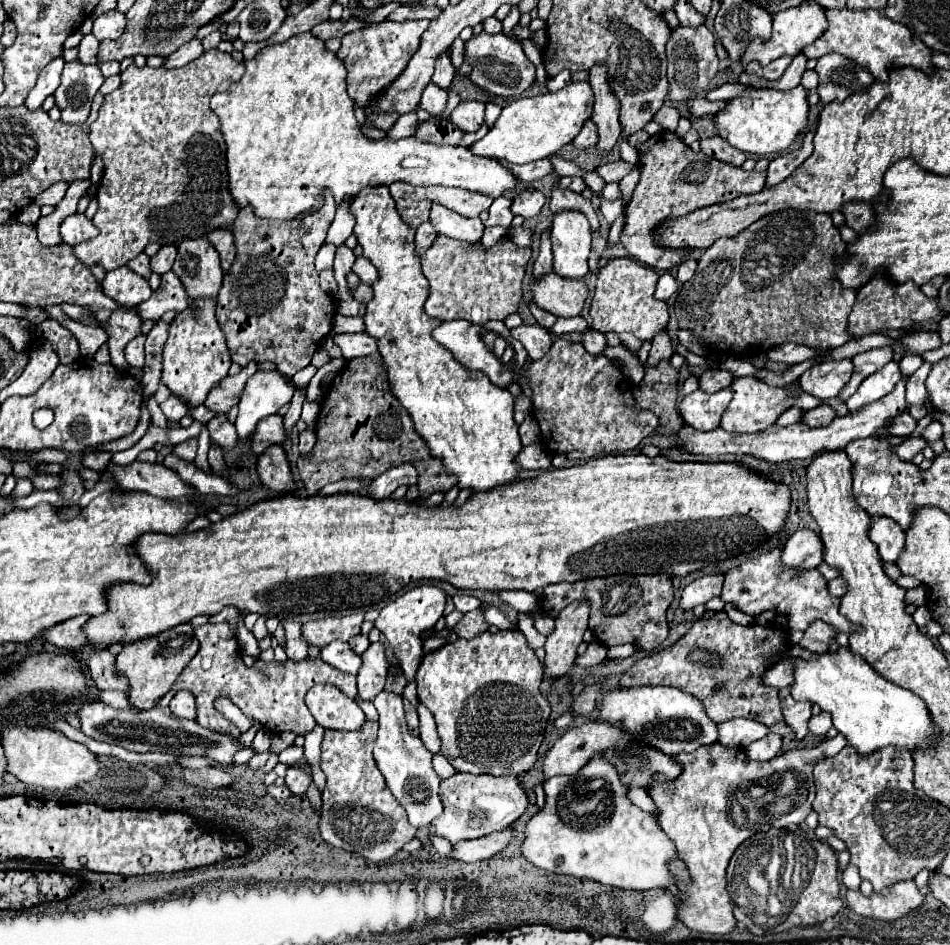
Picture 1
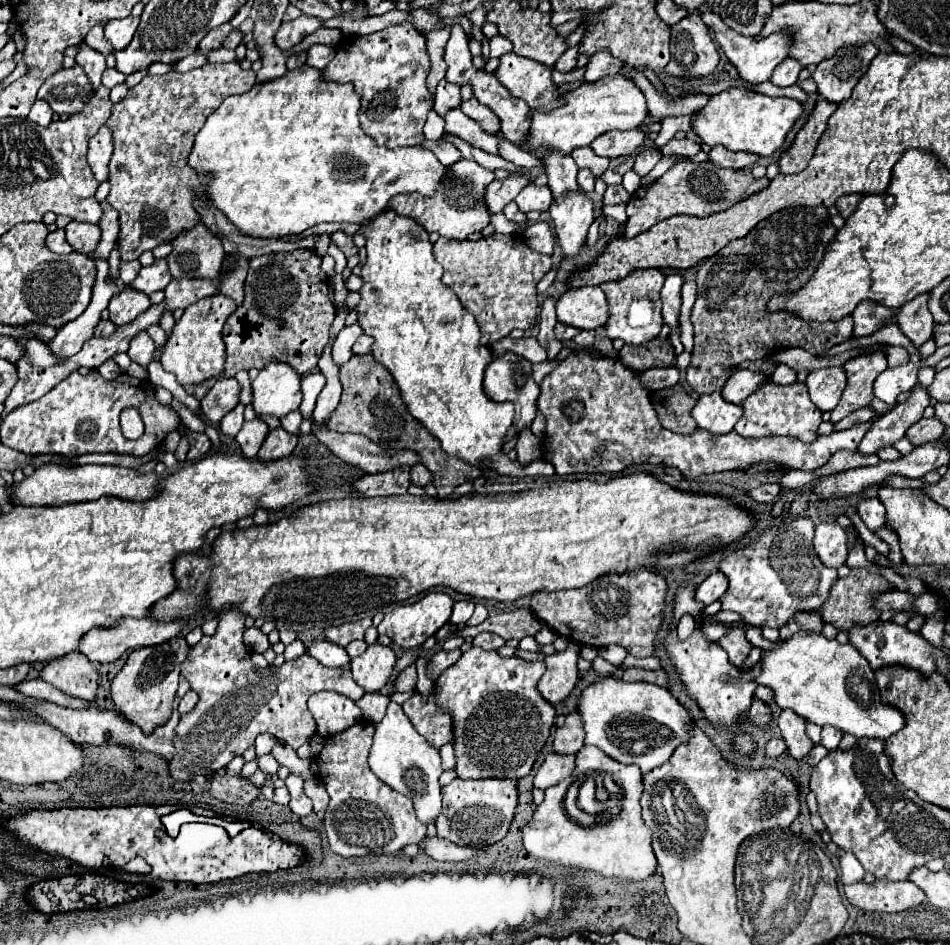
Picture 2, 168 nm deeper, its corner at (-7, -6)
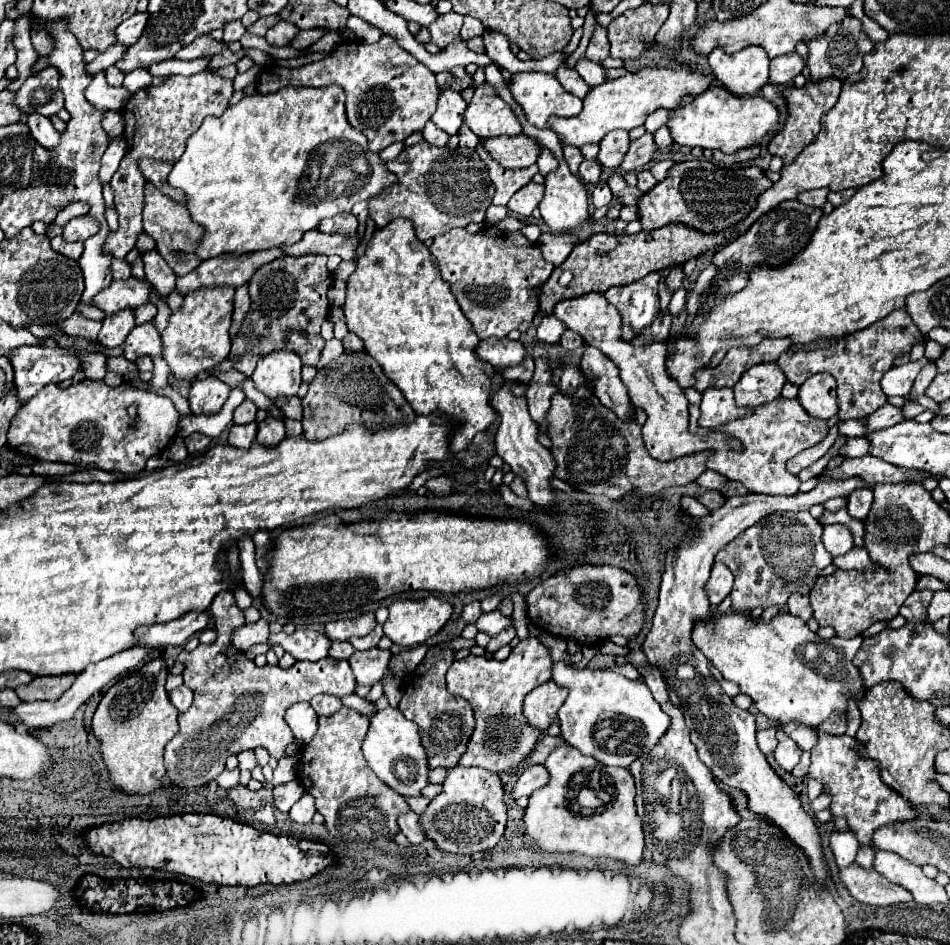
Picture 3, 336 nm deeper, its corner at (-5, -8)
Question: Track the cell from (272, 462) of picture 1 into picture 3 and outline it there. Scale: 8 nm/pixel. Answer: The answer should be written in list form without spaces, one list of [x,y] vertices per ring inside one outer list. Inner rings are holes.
[[[267,417],[265,421],[259,423],[259,433],[257,433],[257,443],[271,447],[277,445],[285,439],[285,425],[279,419],[271,419]]]

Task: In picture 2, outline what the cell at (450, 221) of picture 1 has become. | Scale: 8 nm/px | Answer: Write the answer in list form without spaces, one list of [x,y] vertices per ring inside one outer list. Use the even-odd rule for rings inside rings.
[[[459,159],[457,163],[447,167],[445,177],[439,181],[437,191],[431,197],[425,195],[395,195],[387,207],[393,209],[399,215],[407,215],[413,217],[427,233],[437,231],[443,237],[449,239],[467,239],[471,233],[481,231],[483,227],[489,225],[491,213],[487,211],[485,205],[485,189],[487,185],[495,179],[493,171],[481,167],[477,161],[473,159]]]

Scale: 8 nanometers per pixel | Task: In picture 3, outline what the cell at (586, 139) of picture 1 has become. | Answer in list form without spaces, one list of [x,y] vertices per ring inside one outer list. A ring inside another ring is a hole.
[[[611,131],[609,135],[603,137],[603,141],[599,143],[599,163],[603,167],[615,169],[619,167],[619,163],[623,161],[627,149],[629,149],[629,133],[627,131]]]

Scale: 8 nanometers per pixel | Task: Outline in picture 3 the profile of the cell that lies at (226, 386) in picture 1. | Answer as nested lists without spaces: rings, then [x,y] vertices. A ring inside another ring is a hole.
[[[213,375],[197,379],[189,393],[189,405],[191,405],[193,415],[219,413],[223,403],[227,401],[229,393],[231,393],[231,387]]]

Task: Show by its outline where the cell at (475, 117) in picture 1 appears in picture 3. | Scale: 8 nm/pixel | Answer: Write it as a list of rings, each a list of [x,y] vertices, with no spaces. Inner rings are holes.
[[[483,83],[475,89],[463,119],[469,129],[481,139],[521,133],[521,123],[517,121],[515,113],[505,101],[497,97],[495,89],[489,83]]]

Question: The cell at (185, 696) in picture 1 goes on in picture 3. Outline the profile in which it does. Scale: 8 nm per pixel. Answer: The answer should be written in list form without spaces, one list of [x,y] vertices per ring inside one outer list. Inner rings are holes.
[[[181,685],[181,687],[177,687],[175,691],[169,693],[169,699],[177,707],[177,711],[187,711],[193,703],[193,693],[185,685]]]

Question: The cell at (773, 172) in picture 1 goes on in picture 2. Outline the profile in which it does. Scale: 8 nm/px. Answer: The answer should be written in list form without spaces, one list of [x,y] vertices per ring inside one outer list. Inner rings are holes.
[[[819,95],[815,109],[807,117],[807,123],[801,127],[801,131],[795,135],[793,145],[779,157],[779,169],[785,175],[799,173],[807,167],[809,159],[813,157],[813,151],[827,127],[827,119],[831,113],[839,107],[839,103],[831,103]]]

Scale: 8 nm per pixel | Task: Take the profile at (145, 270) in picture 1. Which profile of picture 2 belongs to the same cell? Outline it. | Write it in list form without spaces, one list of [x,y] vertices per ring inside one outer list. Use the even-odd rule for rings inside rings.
[[[121,261],[119,263],[119,279],[121,279],[121,283],[129,285],[129,281],[133,281],[133,277],[137,277],[139,269],[141,269],[139,261]]]

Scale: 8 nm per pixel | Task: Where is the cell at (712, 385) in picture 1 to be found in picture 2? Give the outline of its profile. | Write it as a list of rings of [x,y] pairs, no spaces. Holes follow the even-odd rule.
[[[743,369],[743,371],[735,371],[731,375],[731,379],[725,383],[723,387],[723,397],[725,401],[729,403],[737,403],[741,405],[749,395],[753,395],[763,383],[767,383],[769,375],[763,373],[763,371],[749,371],[749,369]]]

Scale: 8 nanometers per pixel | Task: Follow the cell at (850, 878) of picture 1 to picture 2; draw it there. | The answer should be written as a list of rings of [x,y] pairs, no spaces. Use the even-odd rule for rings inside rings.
[[[839,847],[837,857],[839,857],[839,865],[841,865],[841,881],[843,881],[845,885],[857,883],[857,881],[863,879],[865,871],[863,871],[861,863],[857,861],[857,857],[855,857],[851,851],[845,851],[845,849]]]

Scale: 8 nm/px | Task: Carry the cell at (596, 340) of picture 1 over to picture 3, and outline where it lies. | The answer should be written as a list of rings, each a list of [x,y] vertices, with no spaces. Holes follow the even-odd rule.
[[[567,329],[563,335],[561,335],[561,347],[563,349],[569,349],[569,351],[573,351],[573,349],[579,349],[579,347],[583,347],[585,345],[585,341],[583,341],[583,337],[579,335],[579,333],[575,333],[575,331],[571,331],[571,329]]]

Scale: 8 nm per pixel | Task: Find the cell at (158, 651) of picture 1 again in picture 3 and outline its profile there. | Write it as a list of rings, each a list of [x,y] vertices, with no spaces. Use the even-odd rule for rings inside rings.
[[[151,659],[109,687],[93,715],[91,727],[101,741],[101,755],[109,767],[109,779],[125,793],[151,793],[163,785],[163,749],[179,729],[179,711],[173,707],[165,691],[167,677],[169,669],[165,659]]]

